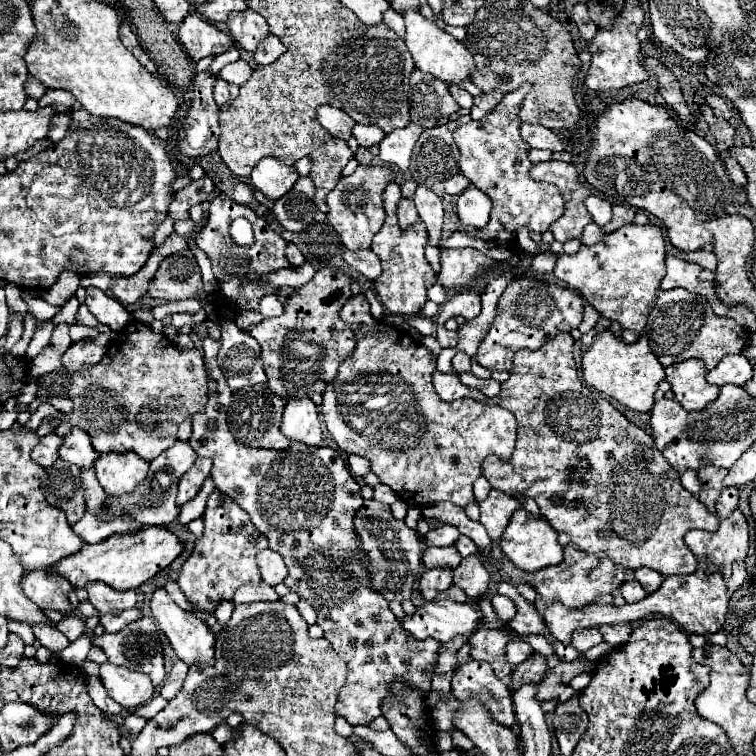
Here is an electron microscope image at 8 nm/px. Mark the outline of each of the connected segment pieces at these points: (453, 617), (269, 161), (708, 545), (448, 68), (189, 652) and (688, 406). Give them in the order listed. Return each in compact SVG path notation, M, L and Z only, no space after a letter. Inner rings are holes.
M429 601L419 607L413 617L405 617L403 629L415 639L433 637L447 643L457 635L465 635L465 639L469 639L477 629L477 619L481 619L481 611L473 607L473 601Z
M265 157L255 165L251 173L251 183L269 199L279 199L293 187L297 177L299 175L295 167L281 163L277 157Z
M733 511L731 517L723 519L715 533L693 529L685 535L687 547L697 557L707 557L711 563L709 571L717 571L723 577L731 575L731 565L743 563L749 551L749 525L741 511Z
M405 11L403 17L405 17L405 27L407 27L405 45L411 51L417 69L421 69L425 73L431 73L433 77L437 77L437 79L441 79L449 85L451 83L461 83L461 81L471 77L471 73L473 73L473 69L477 69L477 65L475 65L475 59L473 59L471 51L461 41L457 41L449 33L441 31L435 23L427 21L417 11Z
M155 589L153 591L153 597L151 597L151 613L153 613L153 619L157 621L159 629L167 635L169 643L173 645L177 657L181 661L185 661L187 665L193 665L193 663L213 663L213 653L215 653L215 635L209 631L209 627L191 611L185 611L181 609L173 599L171 595L165 591L165 589Z
M687 359L681 363L673 363L665 369L667 381L671 383L671 391L675 399L681 403L685 411L701 411L707 403L715 401L719 395L717 385L709 385L705 381L707 369L701 359Z

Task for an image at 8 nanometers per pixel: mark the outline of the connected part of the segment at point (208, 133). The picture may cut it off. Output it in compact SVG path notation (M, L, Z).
M201 71L195 77L195 99L191 103L183 129L179 131L179 139L187 143L187 145L179 145L179 153L183 155L203 157L217 149L219 107L213 101L215 81L217 75L211 75L209 71Z

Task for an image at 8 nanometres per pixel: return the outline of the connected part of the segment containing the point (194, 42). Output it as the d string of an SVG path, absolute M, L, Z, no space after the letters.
M187 15L179 25L177 37L195 61L207 55L219 55L233 45L231 35L223 33L213 23L199 19L199 15Z

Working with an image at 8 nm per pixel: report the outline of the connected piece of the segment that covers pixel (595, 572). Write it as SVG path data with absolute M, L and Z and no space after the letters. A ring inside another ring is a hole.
M567 545L565 547L565 557L559 565L553 565L553 567L545 567L541 571L535 571L535 573L529 573L529 571L521 571L517 569L513 563L509 563L505 559L503 563L503 569L505 573L509 575L509 579L513 583L529 583L537 589L537 593L545 599L545 601L561 601L565 607L587 607L591 603L595 603L597 597L609 593L609 591L615 591L621 587L621 583L625 581L625 569L619 567L619 565L613 565L613 561L605 555L587 555L583 551L579 551L577 547L573 545Z

